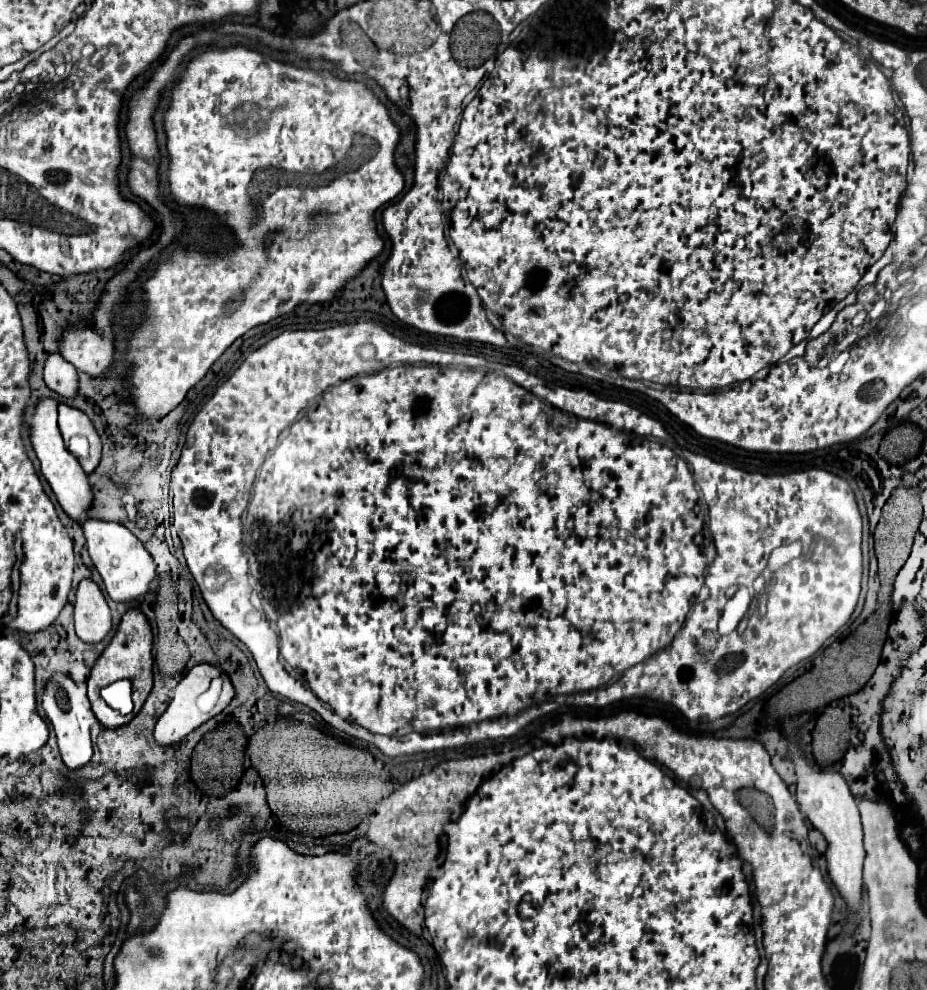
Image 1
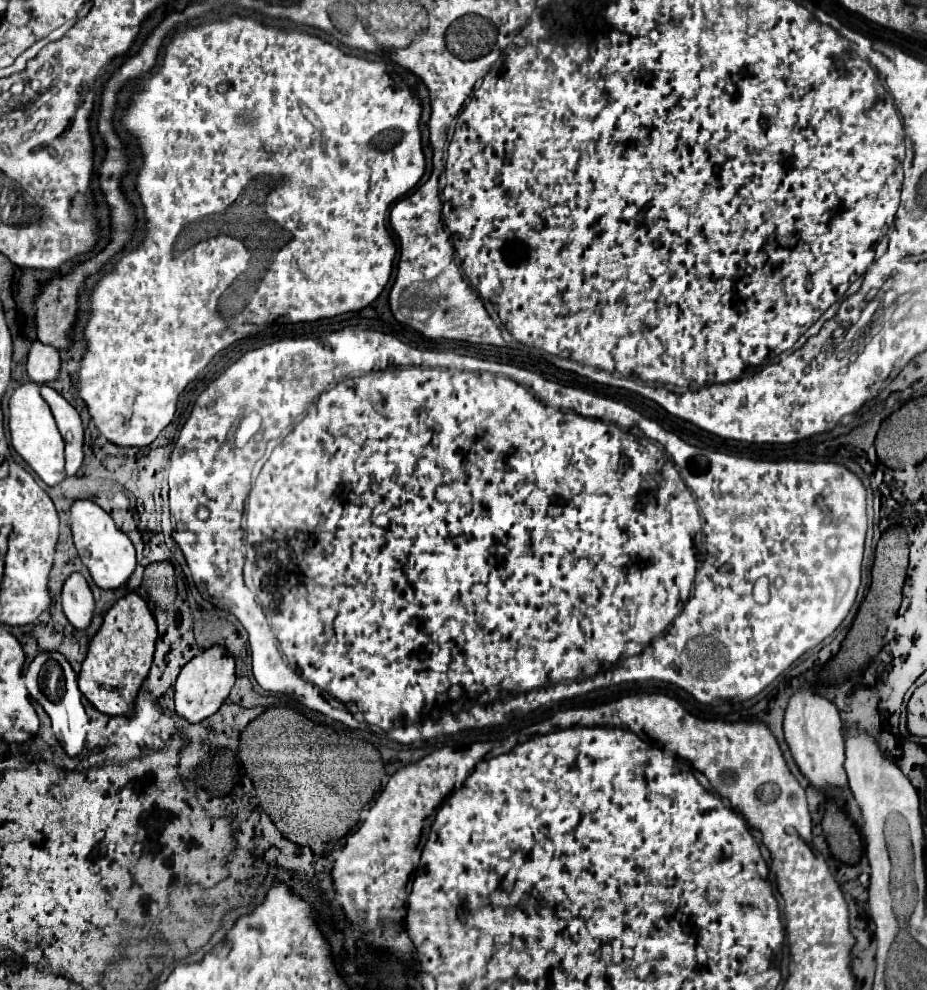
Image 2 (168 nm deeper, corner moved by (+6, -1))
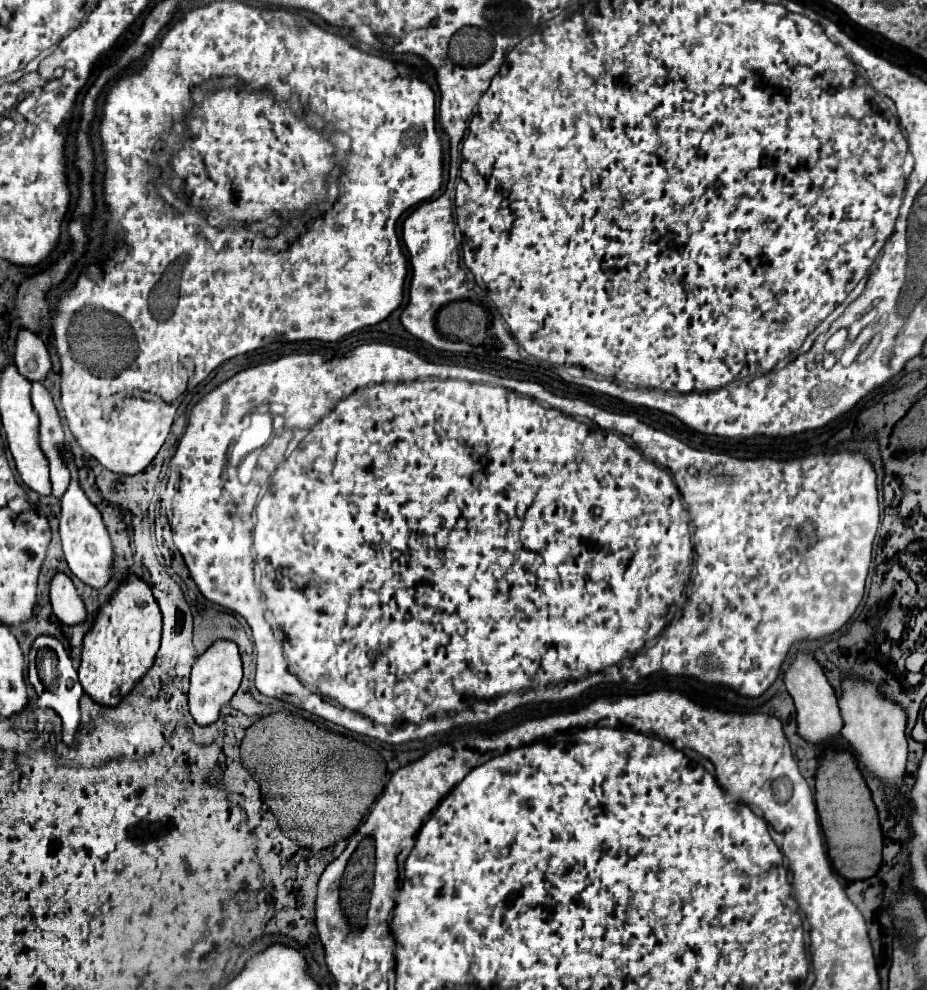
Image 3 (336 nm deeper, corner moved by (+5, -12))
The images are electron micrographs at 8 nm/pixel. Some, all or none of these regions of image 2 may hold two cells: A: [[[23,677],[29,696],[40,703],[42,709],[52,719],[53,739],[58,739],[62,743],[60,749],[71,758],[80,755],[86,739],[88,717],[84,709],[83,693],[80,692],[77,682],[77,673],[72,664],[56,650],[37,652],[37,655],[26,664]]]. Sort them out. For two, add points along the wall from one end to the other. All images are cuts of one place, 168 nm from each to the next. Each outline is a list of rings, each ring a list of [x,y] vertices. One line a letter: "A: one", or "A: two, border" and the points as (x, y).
A: one

